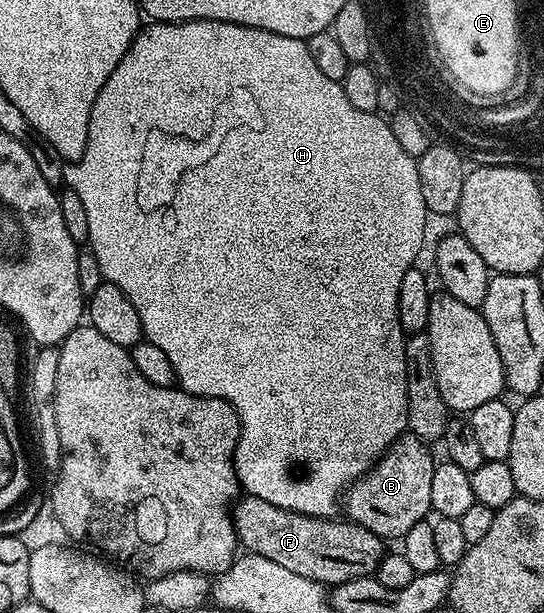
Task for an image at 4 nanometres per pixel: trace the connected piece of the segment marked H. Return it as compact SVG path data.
M188 19L185 23L149 22L132 40L130 49L118 61L118 69L106 77L106 85L102 85L102 93L98 93L98 101L94 101L94 109L90 113L88 140L86 149L77 163L65 166L63 182L72 186L80 207L84 210L84 223L88 226L87 246L98 261L103 282L118 285L122 293L138 309L138 321L142 321L144 339L158 345L166 357L170 357L170 365L174 365L176 381L181 391L191 395L205 395L211 399L227 399L240 418L240 440L236 442L234 462L236 476L240 478L240 486L254 497L262 498L274 506L294 513L314 516L335 516L338 504L349 483L358 479L372 467L372 464L405 434L408 426L408 378L406 377L406 353L404 352L405 334L398 321L398 293L402 285L402 273L414 266L420 255L420 246L424 243L424 226L430 220L430 214L422 199L419 184L418 163L402 145L398 145L392 132L391 122L381 117L376 111L354 109L354 104L346 98L343 83L330 81L318 70L318 64L310 57L307 42L294 37L282 37L282 33L270 33L266 29L254 29L246 25L234 25L217 19Z

